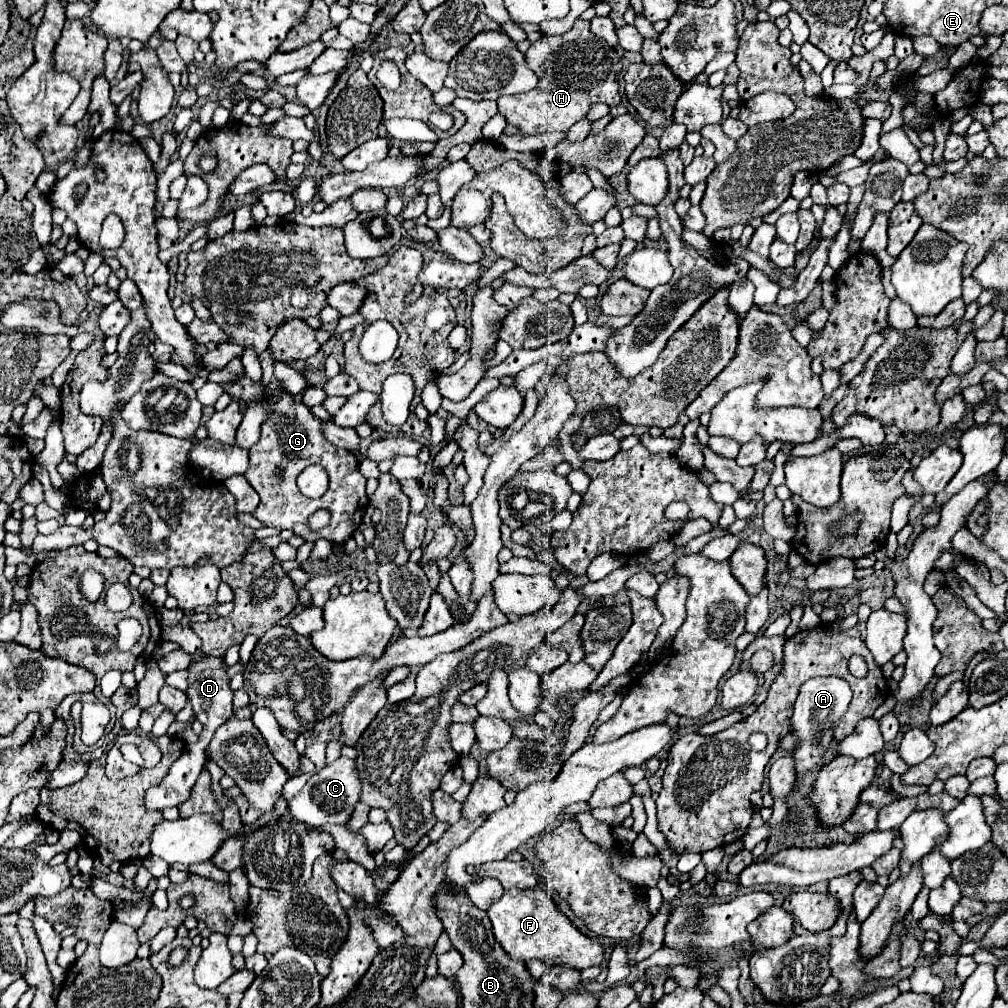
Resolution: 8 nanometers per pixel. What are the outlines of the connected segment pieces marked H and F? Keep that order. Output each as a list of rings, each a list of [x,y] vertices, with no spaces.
[[[578,19],[574,23],[574,27],[564,35],[542,35],[540,41],[532,43],[532,47],[526,51],[526,61],[538,77],[536,89],[532,89],[528,93],[506,95],[506,97],[498,99],[498,111],[506,117],[506,121],[510,125],[520,127],[520,131],[524,135],[538,135],[538,133],[548,133],[548,131],[564,133],[570,125],[578,123],[586,115],[590,105],[606,103],[612,107],[612,105],[622,103],[620,85],[618,85],[618,73],[622,69],[620,55],[612,47],[608,47],[602,39],[598,39],[596,35],[590,33],[590,21]]]
[[[540,887],[526,891],[506,891],[502,899],[488,909],[488,917],[492,921],[496,941],[514,961],[526,961],[536,957],[546,961],[548,965],[564,963],[574,969],[602,963],[604,949],[600,947],[600,943],[580,933]]]

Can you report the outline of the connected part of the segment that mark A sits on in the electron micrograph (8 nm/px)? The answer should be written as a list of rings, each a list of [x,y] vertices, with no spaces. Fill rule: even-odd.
[[[814,677],[802,685],[792,715],[792,735],[798,737],[798,745],[792,753],[798,781],[802,781],[808,775],[810,767],[814,769],[822,767],[824,753],[830,749],[830,743],[834,739],[834,725],[846,713],[850,699],[852,699],[850,685],[838,677]]]

